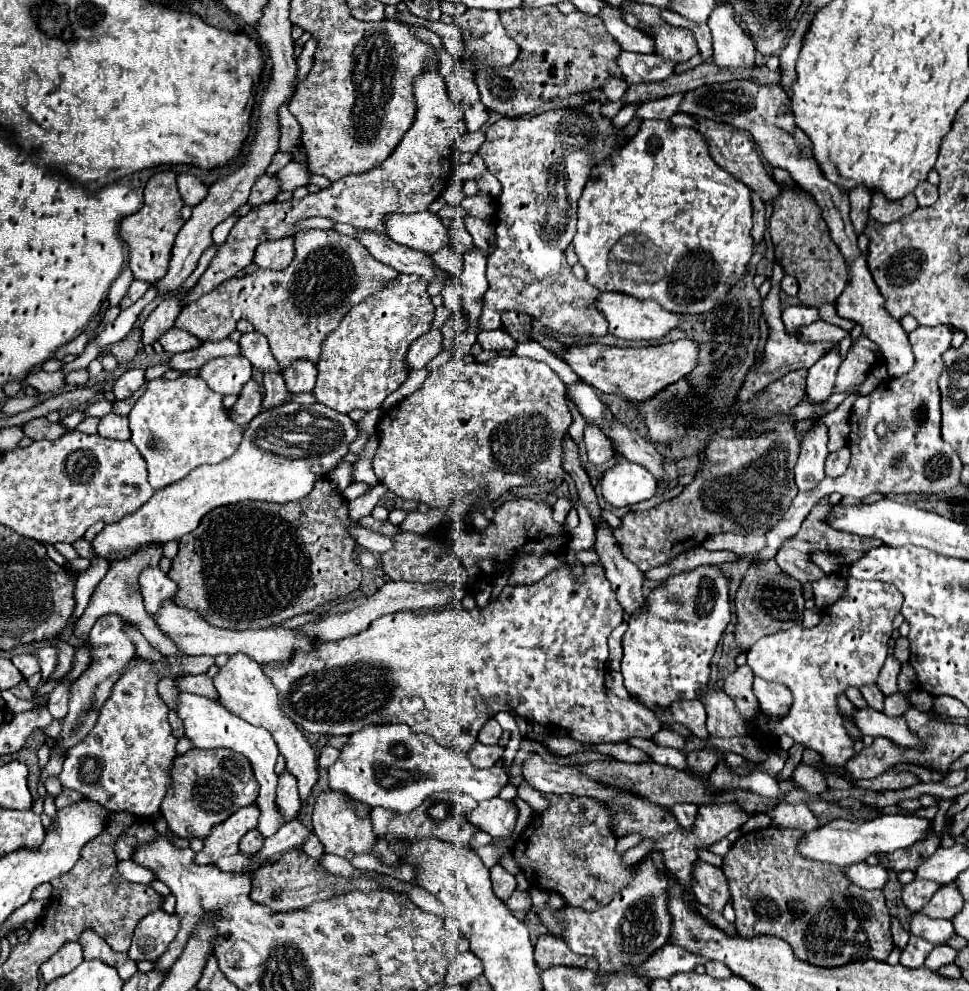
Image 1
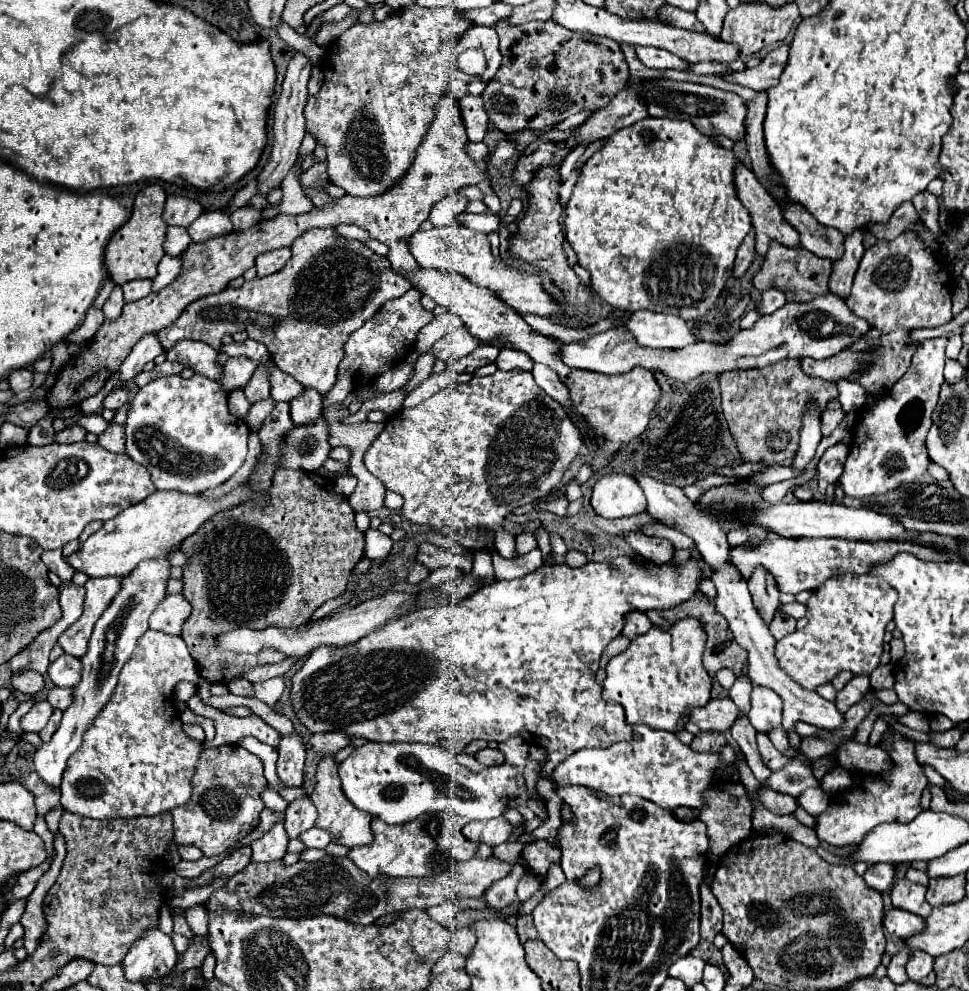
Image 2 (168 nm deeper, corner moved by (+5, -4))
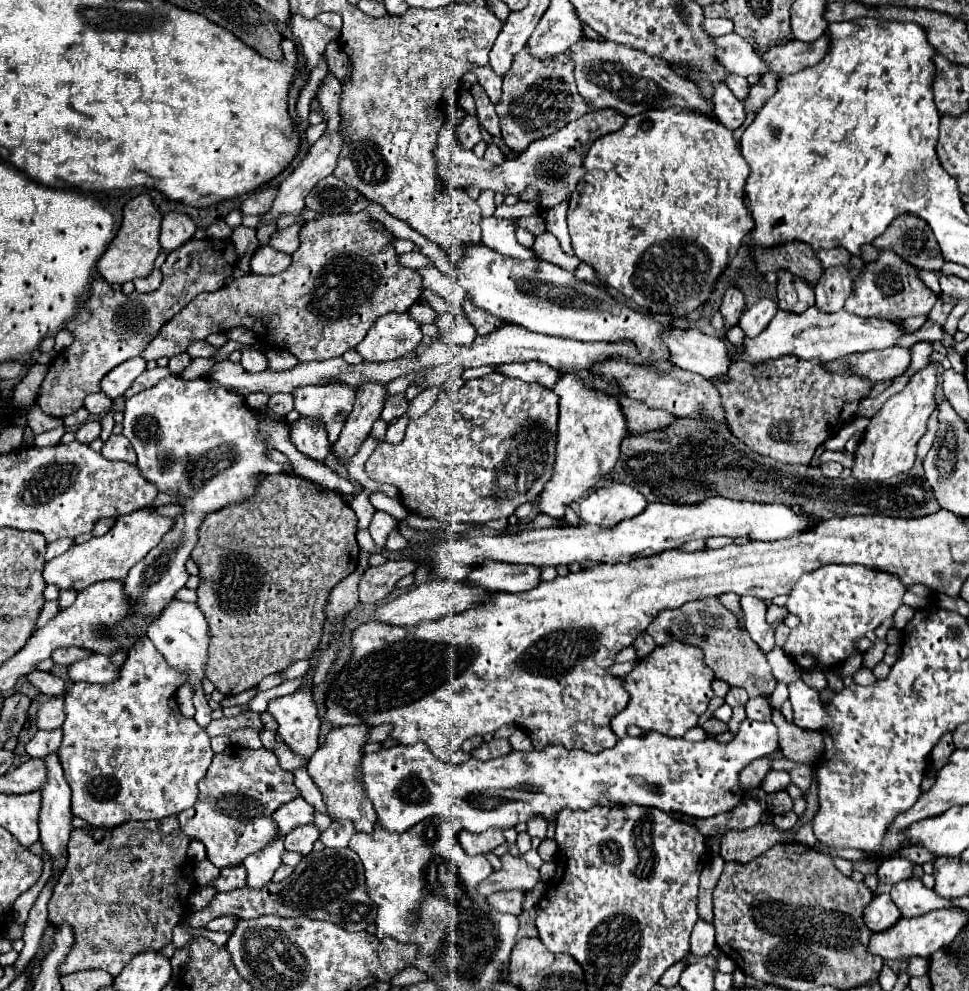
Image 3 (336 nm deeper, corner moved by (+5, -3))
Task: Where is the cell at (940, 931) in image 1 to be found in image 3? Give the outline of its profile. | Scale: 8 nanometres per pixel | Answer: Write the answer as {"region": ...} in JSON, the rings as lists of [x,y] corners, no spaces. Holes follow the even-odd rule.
{"region":[[[889,894],[873,896],[873,900],[867,904],[863,912],[863,920],[867,922],[867,928],[871,928],[871,932],[881,932],[881,930],[891,928],[899,916],[901,914],[895,908]]]}

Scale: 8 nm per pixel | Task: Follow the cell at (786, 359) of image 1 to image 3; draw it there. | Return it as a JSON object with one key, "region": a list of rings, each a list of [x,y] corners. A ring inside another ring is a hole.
{"region":[[[889,348],[889,350],[875,350],[863,354],[849,354],[845,360],[827,362],[825,366],[835,372],[843,372],[849,366],[849,372],[869,378],[871,382],[885,382],[901,376],[911,364],[909,348]]]}

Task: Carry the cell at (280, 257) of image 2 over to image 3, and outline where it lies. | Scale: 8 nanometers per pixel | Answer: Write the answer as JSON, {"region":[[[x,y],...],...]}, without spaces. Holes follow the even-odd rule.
{"region":[[[271,246],[259,248],[251,258],[251,270],[255,274],[279,274],[291,264],[291,256]]]}

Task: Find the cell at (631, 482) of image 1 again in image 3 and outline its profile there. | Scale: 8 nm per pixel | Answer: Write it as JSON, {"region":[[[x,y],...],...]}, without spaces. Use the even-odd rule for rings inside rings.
{"region":[[[611,484],[607,488],[593,490],[579,504],[579,518],[587,524],[597,524],[601,528],[613,528],[621,520],[633,518],[645,510],[647,502],[633,486]]]}

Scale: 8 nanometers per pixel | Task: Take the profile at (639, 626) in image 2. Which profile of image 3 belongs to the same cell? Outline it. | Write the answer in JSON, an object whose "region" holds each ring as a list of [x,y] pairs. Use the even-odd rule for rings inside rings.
{"region":[[[641,634],[641,636],[635,640],[633,646],[635,646],[635,650],[637,650],[637,658],[641,660],[641,658],[649,656],[651,650],[653,650],[657,644],[655,644],[655,640],[653,640],[649,634]]]}

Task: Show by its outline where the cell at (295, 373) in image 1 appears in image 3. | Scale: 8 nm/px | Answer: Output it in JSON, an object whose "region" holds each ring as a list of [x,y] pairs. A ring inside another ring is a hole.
{"region":[[[299,418],[291,430],[291,442],[295,448],[311,460],[325,462],[331,452],[331,444],[327,440],[327,430],[321,422],[311,422],[309,418]]]}

